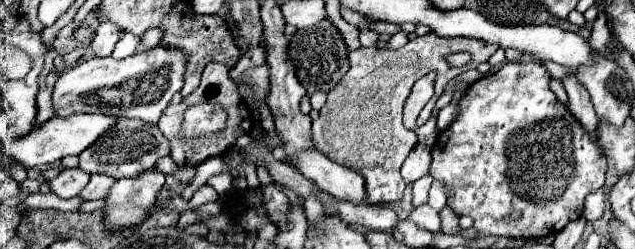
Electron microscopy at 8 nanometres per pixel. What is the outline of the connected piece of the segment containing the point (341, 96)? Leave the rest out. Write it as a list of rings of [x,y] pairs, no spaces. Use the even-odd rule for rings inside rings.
[[[430,32],[408,41],[400,49],[360,47],[348,53],[350,71],[328,93],[326,103],[320,109],[320,117],[312,121],[312,137],[318,151],[328,155],[332,161],[360,171],[360,175],[364,173],[368,187],[368,203],[376,205],[398,201],[406,187],[400,175],[400,167],[406,155],[418,143],[416,133],[402,125],[402,105],[410,95],[412,85],[430,71],[438,74],[436,93],[418,117],[418,125],[422,125],[430,119],[434,103],[438,101],[438,95],[442,93],[446,83],[468,69],[476,69],[480,63],[488,61],[499,48],[498,45],[480,42],[484,41],[466,37],[438,37],[434,32]],[[458,51],[468,51],[472,55],[472,61],[460,68],[450,67],[446,59],[442,58]]]

